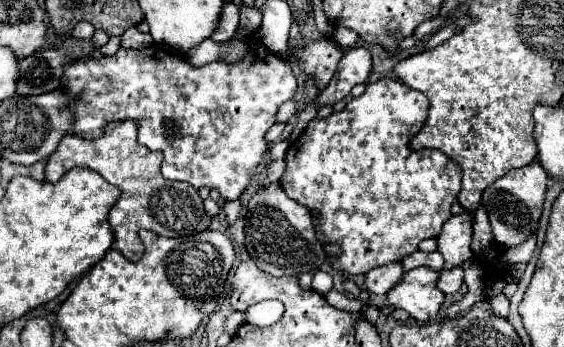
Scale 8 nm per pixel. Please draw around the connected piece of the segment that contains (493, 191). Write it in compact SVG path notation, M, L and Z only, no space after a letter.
M532 161L528 167L516 169L506 173L504 177L496 179L482 195L482 205L488 211L488 219L494 231L494 239L500 247L516 247L526 241L530 235L536 233L538 219L542 213L544 193L548 189L548 175L538 161Z

